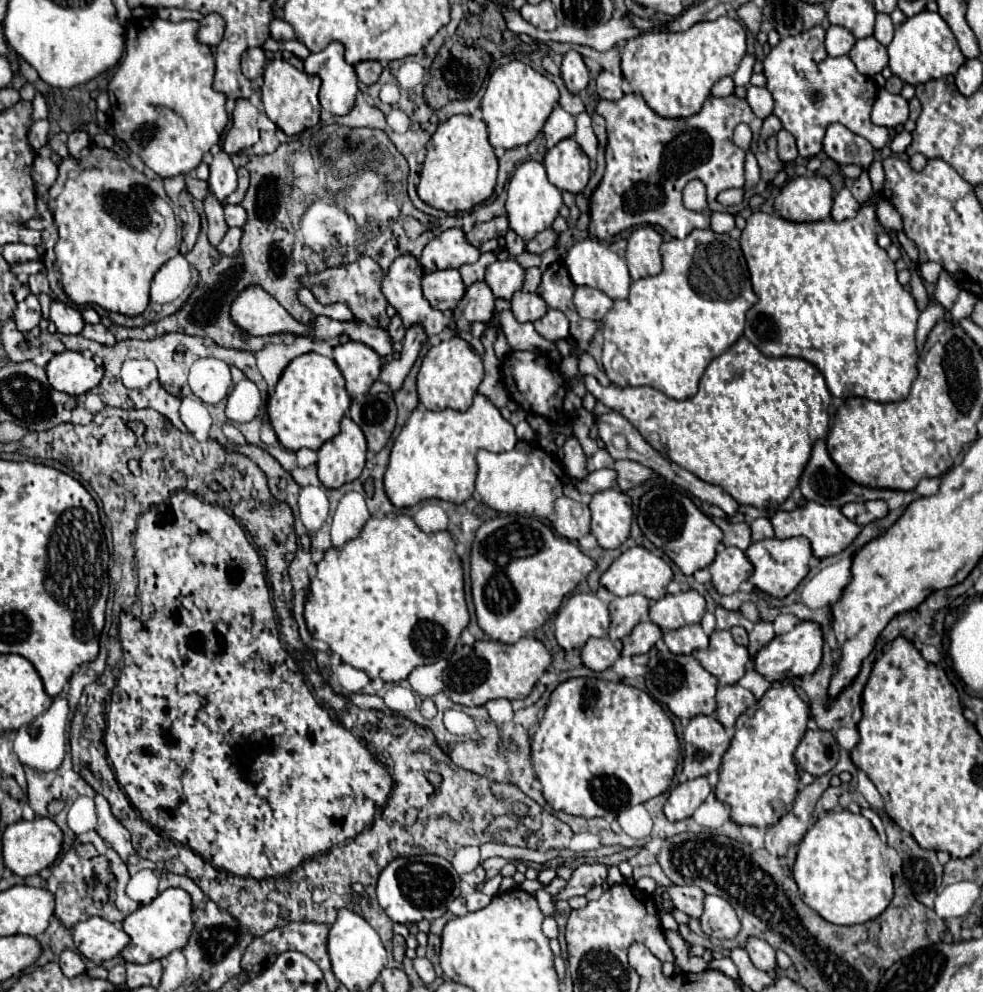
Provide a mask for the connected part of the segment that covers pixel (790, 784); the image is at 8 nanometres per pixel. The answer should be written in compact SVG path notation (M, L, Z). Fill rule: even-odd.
M793 684L783 686L771 686L761 700L757 700L755 706L745 710L745 714L739 716L735 724L735 736L731 740L729 750L723 756L723 764L719 770L719 784L715 788L715 796L731 806L731 820L735 824L749 824L757 826L759 830L769 828L771 824L777 824L783 814L787 814L793 808L793 800L799 788L799 770L793 758L795 748L799 746L801 738L805 736L807 722L809 722L809 706L801 700Z

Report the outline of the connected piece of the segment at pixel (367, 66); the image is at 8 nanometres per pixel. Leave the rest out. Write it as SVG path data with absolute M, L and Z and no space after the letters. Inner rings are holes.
M359 62L357 66L355 66L355 72L357 72L357 76L359 76L359 80L363 82L363 84L375 84L377 80L379 80L379 76L381 76L381 70L383 70L383 66L379 64L379 62Z

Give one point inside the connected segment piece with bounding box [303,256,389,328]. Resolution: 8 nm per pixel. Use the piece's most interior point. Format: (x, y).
(358, 285)

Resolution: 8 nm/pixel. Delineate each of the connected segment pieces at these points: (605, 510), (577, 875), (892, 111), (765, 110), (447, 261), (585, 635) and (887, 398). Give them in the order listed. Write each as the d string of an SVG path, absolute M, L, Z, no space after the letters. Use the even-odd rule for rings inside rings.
M615 488L593 494L589 502L593 520L591 534L597 538L601 548L619 548L631 532L633 502L631 498Z
M583 864L579 868L575 868L573 878L567 882L565 890L555 896L555 900L569 900L571 896L583 896L587 894L593 886L601 886L607 880L607 866L603 864Z
M881 88L877 94L877 100L875 100L875 106L873 106L871 120L877 126L895 128L899 124L905 124L907 118L909 118L907 100L899 94L889 94L885 88Z
M749 84L747 86L747 102L759 118L767 118L773 112L773 96L767 88Z
M449 228L435 236L423 248L419 264L425 268L425 272L435 272L447 268L461 268L463 264L477 262L479 256L479 248L467 242L465 232L461 228Z
M593 592L569 596L555 615L555 638L565 650L583 648L593 636L609 632L609 610Z
M869 204L863 206L859 210L859 214L851 220L845 222L833 222L831 218L827 220L819 220L819 222L791 222L781 218L779 214L767 214L767 212L753 212L747 218L747 226L741 232L739 244L741 250L745 254L747 266L749 266L749 274L751 274L751 284L753 290L759 298L759 302L747 312L747 324L745 324L745 338L749 342L753 342L757 346L757 350L761 350L765 356L795 356L795 358L805 358L807 362L811 362L813 366L817 366L825 378L825 384L829 388L829 392L837 398L851 398L851 396L861 396L861 398L869 398L875 402L899 402L903 398L907 398L909 388L917 376L917 350L915 350L915 326L917 326L917 318L919 318L919 310L915 304L915 298L911 296L911 292L907 292L899 280L897 280L897 270L895 264L889 260L887 252L883 248L879 248L877 244L877 216L875 216L877 204Z

